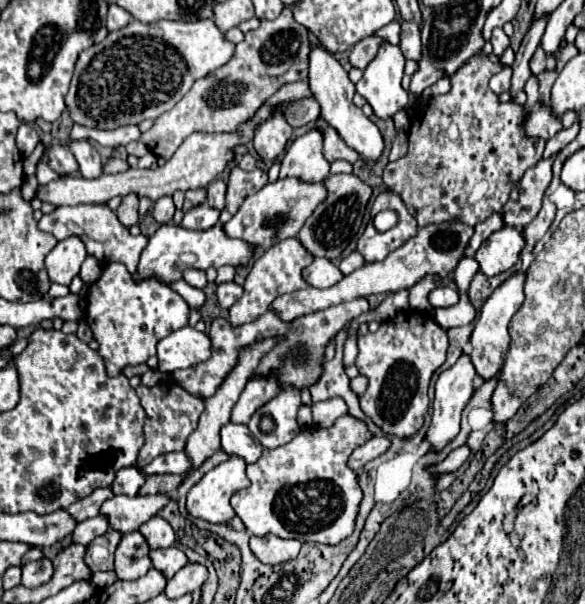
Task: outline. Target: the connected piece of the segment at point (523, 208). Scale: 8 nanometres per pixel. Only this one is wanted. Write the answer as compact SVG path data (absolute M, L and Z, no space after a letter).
M540 160L528 168L518 186L512 190L500 216L504 226L526 228L538 214L544 198L544 190L552 180L552 160Z

